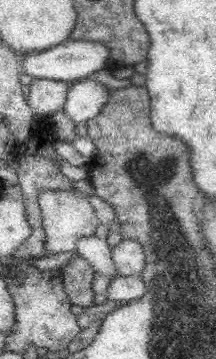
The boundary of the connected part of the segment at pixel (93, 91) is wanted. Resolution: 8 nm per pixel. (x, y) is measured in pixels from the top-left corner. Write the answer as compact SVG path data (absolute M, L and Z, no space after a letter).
M82 79L67 91L62 110L74 125L92 119L108 99L108 89L100 83Z

